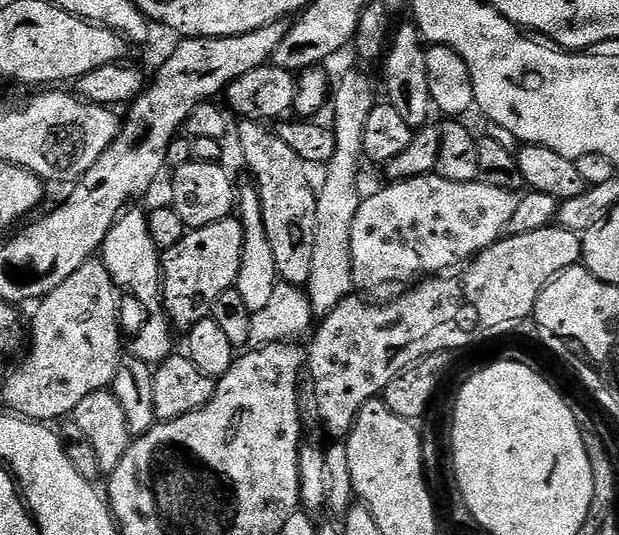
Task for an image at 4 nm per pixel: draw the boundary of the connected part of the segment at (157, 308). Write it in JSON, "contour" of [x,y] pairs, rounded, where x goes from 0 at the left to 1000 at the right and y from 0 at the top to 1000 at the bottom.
{"contour":[[[204,391],[202,398],[186,411],[179,434],[173,434],[170,454],[163,458],[160,469],[162,488],[170,492],[173,508],[181,516],[191,536],[208,535],[212,548],[221,555],[221,564],[236,579],[247,587],[228,609],[228,619],[221,624],[221,634],[215,639],[213,667],[231,673],[242,680],[257,680],[265,669],[271,669],[281,660],[279,647],[281,619],[276,604],[267,593],[263,566],[260,563],[260,477],[262,469],[254,465],[250,449],[244,449],[244,426],[241,424],[241,402],[231,391]]]}

